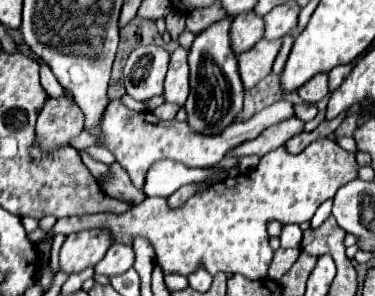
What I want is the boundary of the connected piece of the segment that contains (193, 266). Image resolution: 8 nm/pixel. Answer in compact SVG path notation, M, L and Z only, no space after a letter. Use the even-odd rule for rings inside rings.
M321 138L311 142L309 148L305 148L301 154L287 154L287 150L281 146L269 154L265 154L259 162L257 168L237 174L235 178L225 178L219 184L213 184L197 194L193 194L183 206L179 208L169 208L167 198L145 198L139 206L127 210L125 214L87 214L87 216L73 216L73 218L61 218L57 220L57 224L53 226L53 230L45 232L41 228L33 230L31 234L27 234L27 238L33 244L39 244L41 240L49 238L49 236L69 236L73 232L81 232L87 228L109 228L113 232L113 238L117 242L125 242L132 245L133 236L145 236L151 240L155 252L157 252L157 264L163 270L163 276L167 274L183 274L189 276L193 274L193 270L197 270L199 266L203 266L211 276L215 276L217 272L225 272L225 274L243 274L245 278L251 280L261 280L267 276L270 263L273 258L274 251L270 247L270 236L267 232L267 224L271 220L279 220L281 224L303 224L309 222L315 214L315 210L329 198L335 198L337 190L341 186L345 186L347 182L357 178L357 160L353 152L347 152L343 148L339 148L333 140L329 138Z

